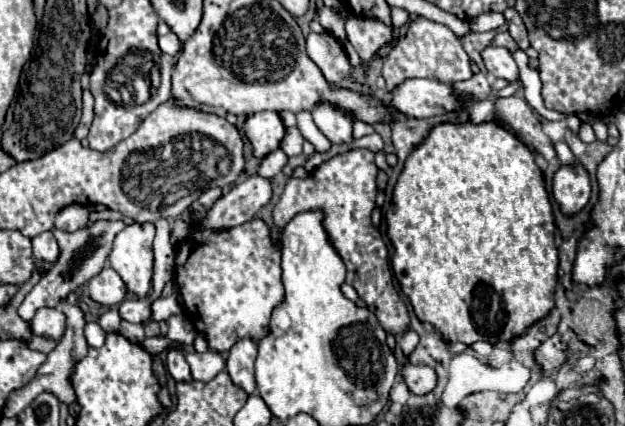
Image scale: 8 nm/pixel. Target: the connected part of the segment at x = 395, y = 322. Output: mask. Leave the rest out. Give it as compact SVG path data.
M350 149L316 167L306 179L288 179L280 203L274 207L274 221L282 229L290 217L306 209L322 209L326 219L324 227L328 237L346 265L346 283L352 285L366 301L368 309L378 317L380 325L394 335L406 331L410 317L400 293L394 289L394 277L388 265L388 249L380 233L372 227L370 215L376 201L376 175L374 153L370 149Z

